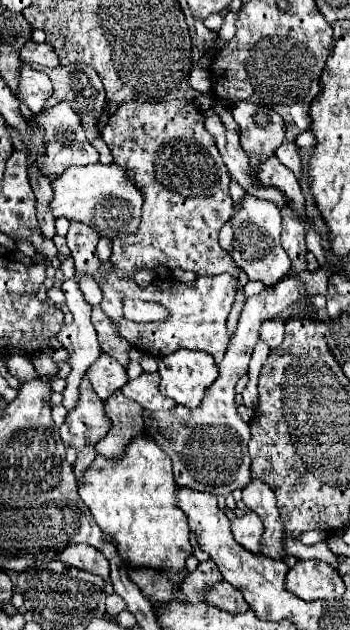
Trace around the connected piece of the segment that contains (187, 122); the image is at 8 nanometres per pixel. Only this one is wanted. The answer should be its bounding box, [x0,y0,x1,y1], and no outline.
[101,101,241,277]

